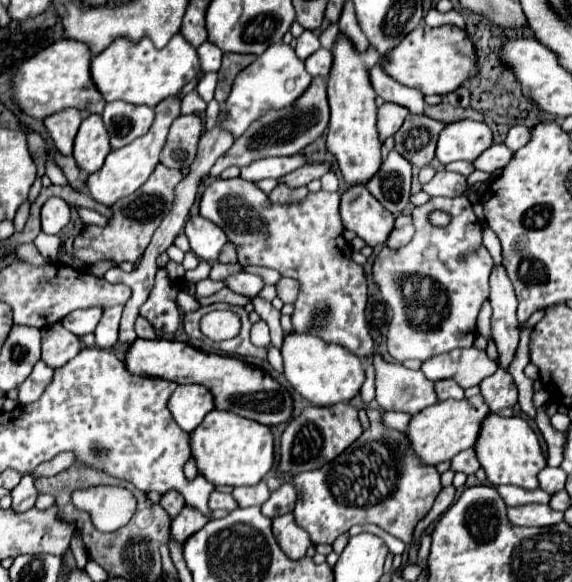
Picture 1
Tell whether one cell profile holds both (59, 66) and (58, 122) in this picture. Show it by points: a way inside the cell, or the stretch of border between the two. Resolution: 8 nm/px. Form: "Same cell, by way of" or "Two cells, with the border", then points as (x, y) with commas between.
Two cells, with the border (44, 120), (45, 117), (48, 117), (53, 113), (57, 113), (57, 111), (62, 111), (63, 109), (68, 108), (87, 110), (90, 114)

